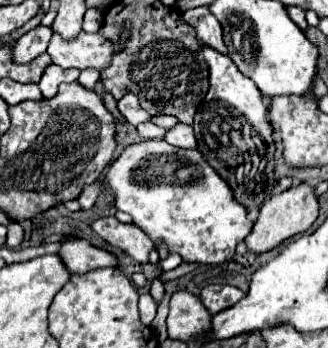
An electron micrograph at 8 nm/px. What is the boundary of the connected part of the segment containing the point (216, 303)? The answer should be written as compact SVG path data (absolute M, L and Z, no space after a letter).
M206 284L200 292L202 304L206 306L206 310L210 314L216 314L224 308L234 306L240 298L244 298L244 292L236 286L228 286L228 284Z

